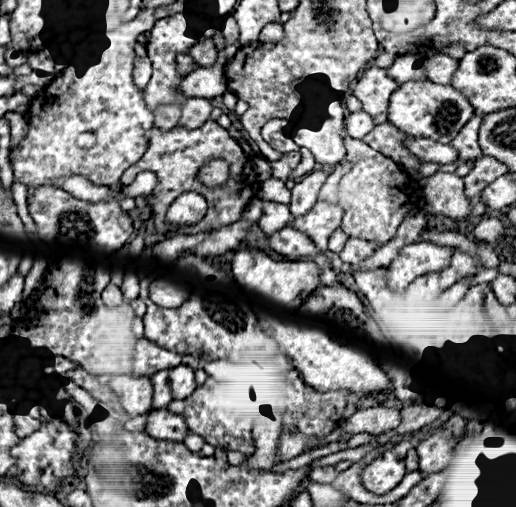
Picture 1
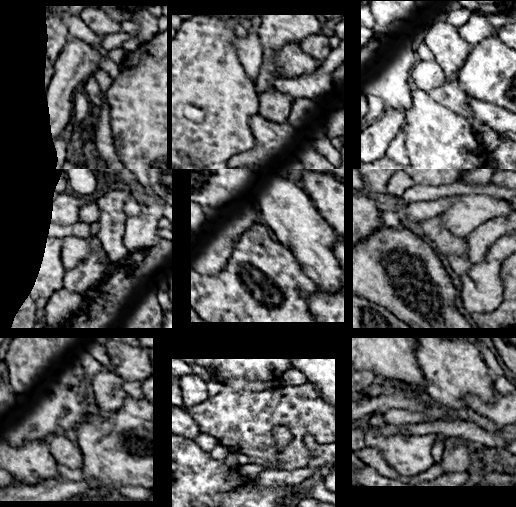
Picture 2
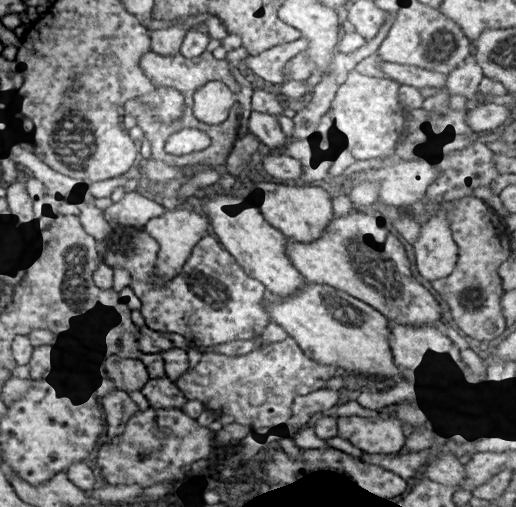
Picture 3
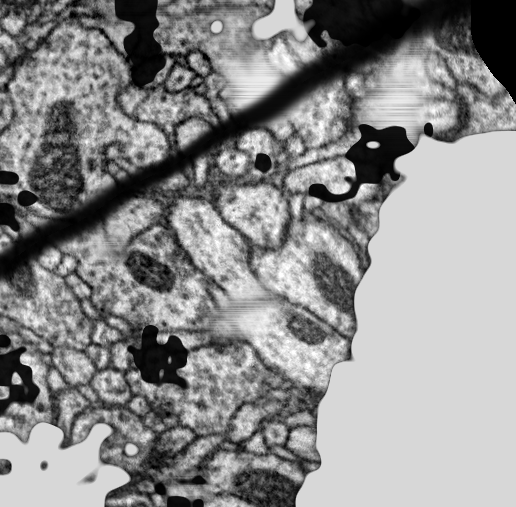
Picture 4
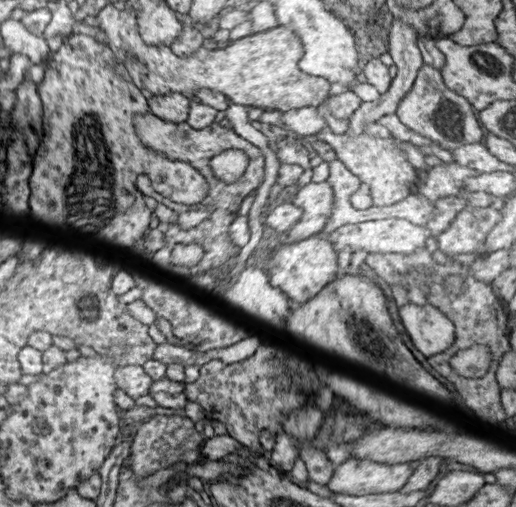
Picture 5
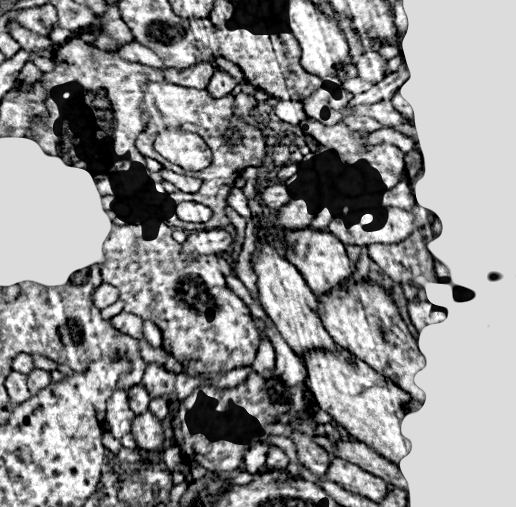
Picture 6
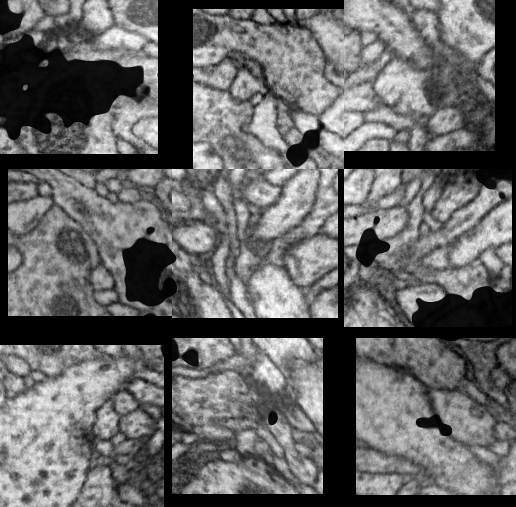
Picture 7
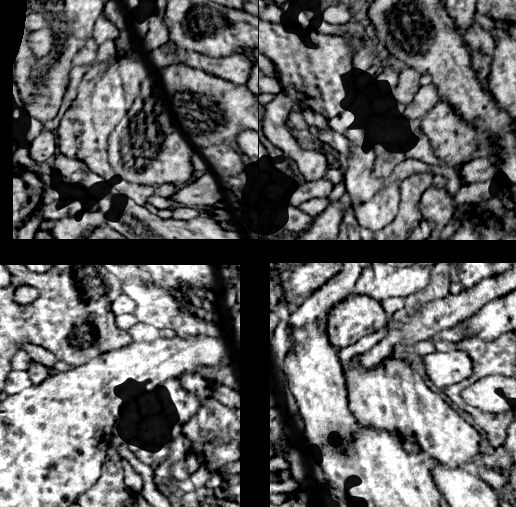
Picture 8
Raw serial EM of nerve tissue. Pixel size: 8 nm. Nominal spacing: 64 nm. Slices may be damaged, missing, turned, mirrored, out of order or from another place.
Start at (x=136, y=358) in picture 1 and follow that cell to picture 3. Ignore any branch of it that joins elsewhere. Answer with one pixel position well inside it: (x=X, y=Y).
(x=150, y=342)

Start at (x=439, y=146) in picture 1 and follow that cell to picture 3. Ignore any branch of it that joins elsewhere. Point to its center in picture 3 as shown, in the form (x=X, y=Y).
(x=406, y=76)

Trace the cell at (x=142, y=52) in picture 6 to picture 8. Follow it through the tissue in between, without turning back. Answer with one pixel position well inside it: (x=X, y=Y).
(x=105, y=96)

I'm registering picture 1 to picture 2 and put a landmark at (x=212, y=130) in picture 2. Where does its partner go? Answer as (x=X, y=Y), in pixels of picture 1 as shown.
(x=105, y=152)

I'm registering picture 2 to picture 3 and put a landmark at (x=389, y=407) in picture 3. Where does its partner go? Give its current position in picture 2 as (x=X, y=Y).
(x=419, y=427)

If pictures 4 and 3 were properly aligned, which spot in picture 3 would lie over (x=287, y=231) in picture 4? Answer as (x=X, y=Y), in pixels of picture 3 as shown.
(x=333, y=230)

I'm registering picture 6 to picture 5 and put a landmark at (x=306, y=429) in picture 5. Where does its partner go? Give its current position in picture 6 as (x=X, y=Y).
(x=304, y=433)

